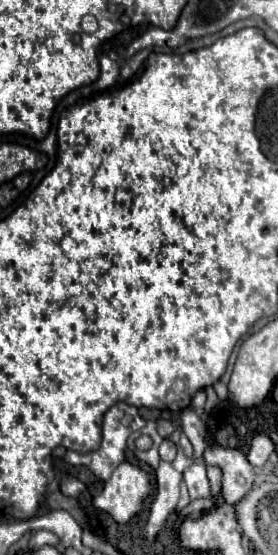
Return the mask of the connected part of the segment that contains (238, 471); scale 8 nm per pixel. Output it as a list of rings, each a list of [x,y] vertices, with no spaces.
[[[207,446],[203,460],[207,466],[217,466],[223,472],[221,496],[225,504],[237,504],[251,490],[255,468],[247,462],[243,452],[223,446]]]

